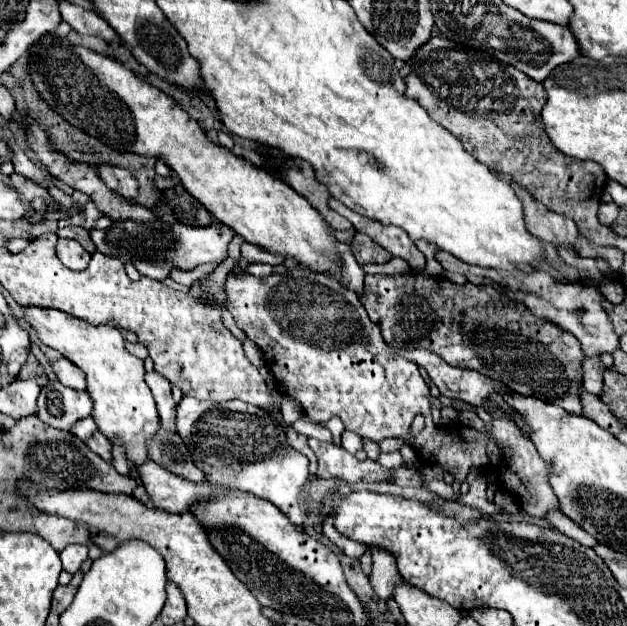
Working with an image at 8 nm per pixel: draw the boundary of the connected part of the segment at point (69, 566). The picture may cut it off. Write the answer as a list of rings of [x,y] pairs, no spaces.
[[[80,543],[68,545],[68,547],[60,553],[62,567],[64,567],[64,571],[68,571],[68,573],[76,573],[76,571],[80,569],[82,561],[86,561],[86,557],[88,557],[88,547],[86,547],[86,545],[80,545]]]

